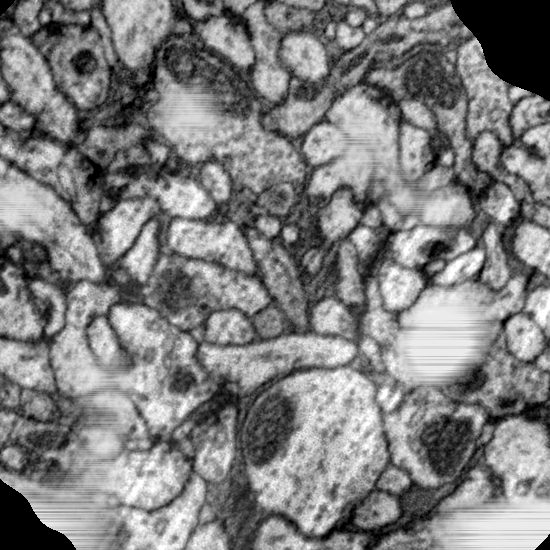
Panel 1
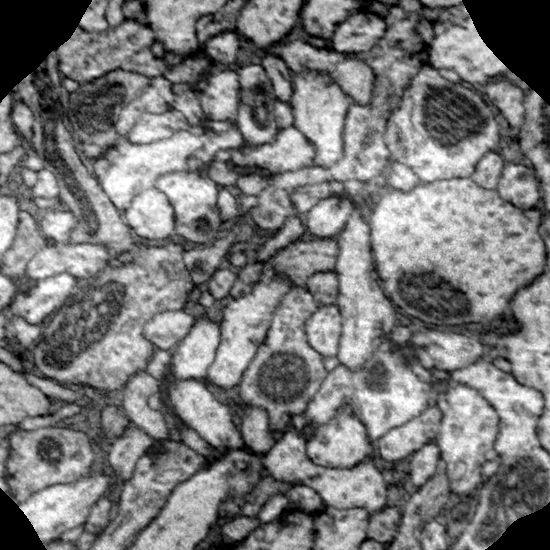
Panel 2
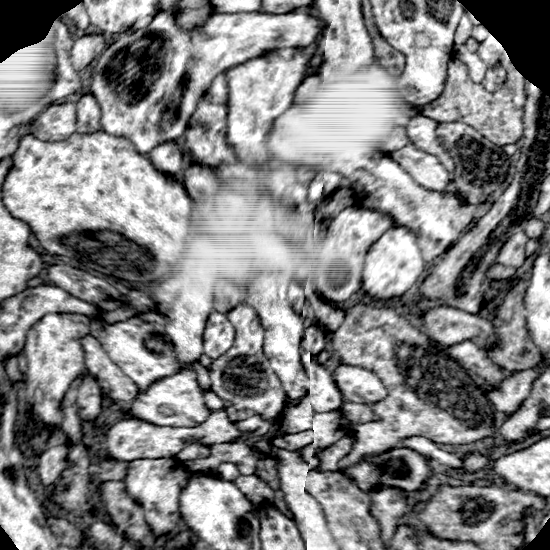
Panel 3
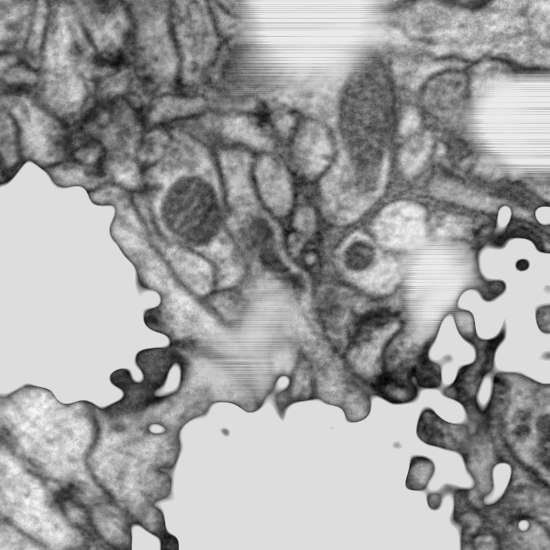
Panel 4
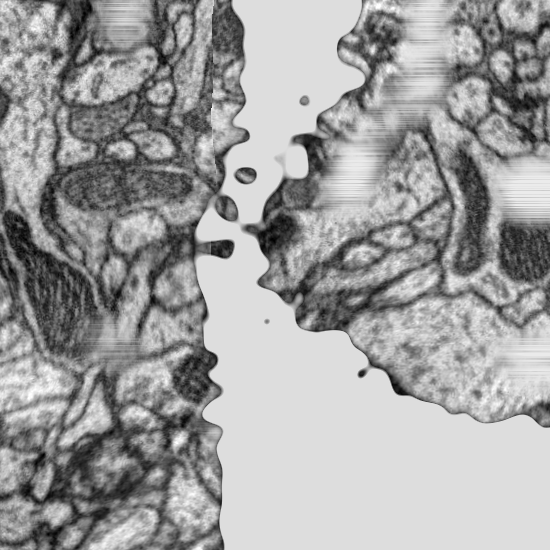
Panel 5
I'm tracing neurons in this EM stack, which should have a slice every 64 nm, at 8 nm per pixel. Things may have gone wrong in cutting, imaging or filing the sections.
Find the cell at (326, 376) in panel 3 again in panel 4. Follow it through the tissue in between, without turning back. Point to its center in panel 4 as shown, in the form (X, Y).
(274, 183)

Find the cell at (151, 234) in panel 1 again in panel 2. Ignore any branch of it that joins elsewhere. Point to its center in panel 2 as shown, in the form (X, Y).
(254, 421)

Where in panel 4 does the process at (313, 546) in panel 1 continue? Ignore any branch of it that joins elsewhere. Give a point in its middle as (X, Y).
(48, 422)

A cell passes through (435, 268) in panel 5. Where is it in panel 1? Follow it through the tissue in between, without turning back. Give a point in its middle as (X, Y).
(388, 398)

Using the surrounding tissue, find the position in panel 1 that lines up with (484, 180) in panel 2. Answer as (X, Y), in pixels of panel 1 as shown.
(386, 476)

